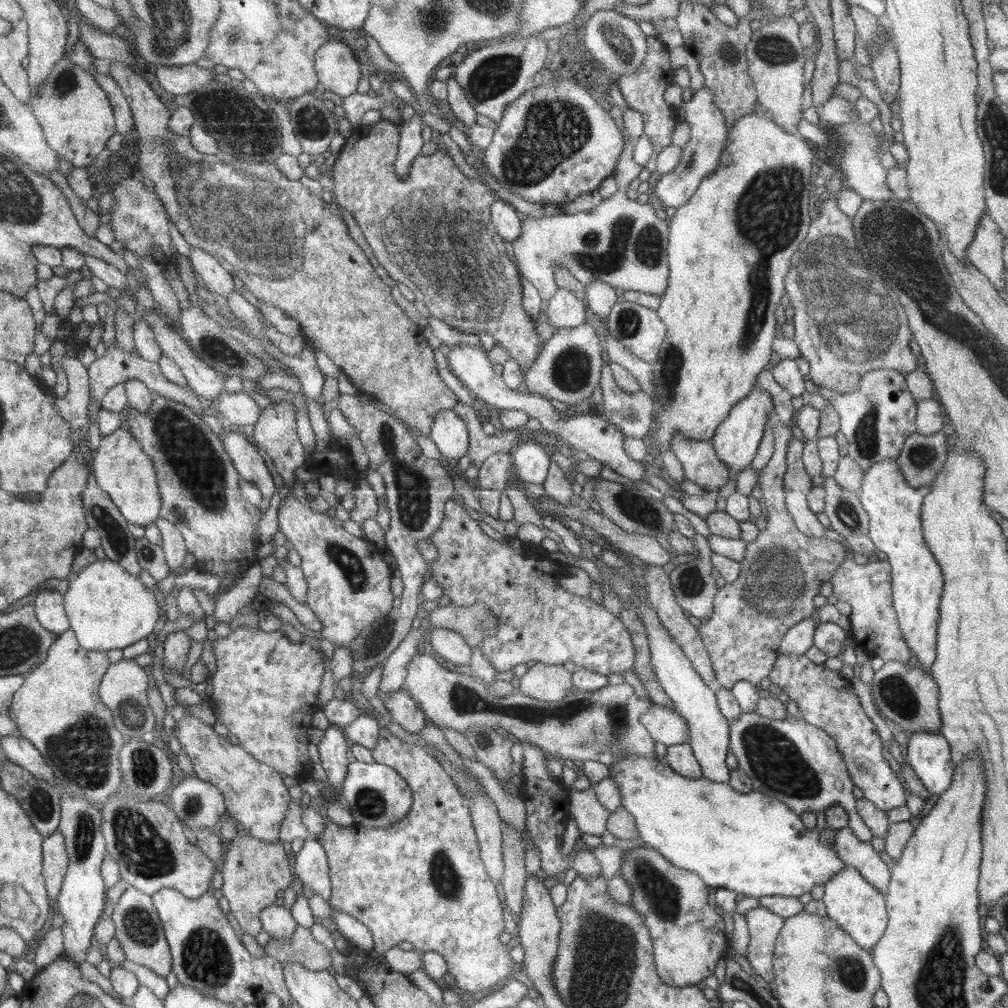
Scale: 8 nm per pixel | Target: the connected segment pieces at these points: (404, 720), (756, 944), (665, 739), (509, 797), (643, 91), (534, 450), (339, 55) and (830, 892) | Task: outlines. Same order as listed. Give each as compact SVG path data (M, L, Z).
M404 688L398 689L389 697L382 697L381 703L384 703L386 710L390 711L388 714L391 720L412 734L419 733L428 721L416 700L413 700Z
M763 907L746 912L749 948L746 960L755 976L761 977L769 987L774 981L773 952L785 919Z
M650 705L648 712L640 717L640 722L650 733L654 742L662 742L667 747L684 744L688 740L688 725L677 713L660 705Z
M463 756L459 757L464 762L464 766L469 768L472 774L476 775L488 797L494 801L500 818L517 831L523 831L527 814L525 802L520 798L520 794L513 795L505 791L499 780L493 776L490 769L482 762L466 760Z
M648 36L647 55L640 68L632 75L622 75L616 79L627 105L642 115L645 135L650 139L656 152L660 152L663 148L671 145L672 132L674 132L676 123L679 121L676 108L671 107L662 97L675 74L669 61L669 51L656 36Z
M520 440L510 453L516 477L523 482L543 485L551 458L536 440Z
M332 39L320 46L315 54L315 70L326 90L342 98L357 92L360 65L346 43Z
M846 865L825 882L824 902L827 917L834 920L862 948L872 952L887 929L885 897L872 886L855 867Z

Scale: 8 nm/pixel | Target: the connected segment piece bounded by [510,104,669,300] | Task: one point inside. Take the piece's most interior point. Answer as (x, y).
(621, 242)

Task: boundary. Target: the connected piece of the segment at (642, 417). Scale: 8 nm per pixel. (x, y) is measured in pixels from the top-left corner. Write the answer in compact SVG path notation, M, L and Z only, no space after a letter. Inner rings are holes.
M609 365L601 370L603 419L614 424L624 436L645 440L652 425L653 399L645 391L626 392L615 381Z

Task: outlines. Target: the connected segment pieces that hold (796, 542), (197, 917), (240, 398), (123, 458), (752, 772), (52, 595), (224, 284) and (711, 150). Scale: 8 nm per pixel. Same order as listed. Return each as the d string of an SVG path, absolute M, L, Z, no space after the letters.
M775 420L772 428L774 436L774 451L767 466L758 477L759 488L764 496L767 525L756 540L746 543L746 556L740 562L741 572L738 578L719 588L714 600L713 615L705 624L698 626L698 630L708 651L712 668L720 686L731 690L740 680L750 681L755 687L762 685L763 678L769 676L773 664L779 656L779 646L786 631L797 622L810 619L817 606L814 605L814 596L820 594L820 586L832 578L832 573L844 561L843 546L830 539L814 539L800 532L784 502L783 476L787 472L787 448L796 434L796 430Z
M161 888L151 898L170 948L171 970L174 971L182 985L191 986L198 992L206 992L208 996L215 996L218 1000L232 1005L238 999L242 1000L245 1005L256 1004L261 1006L268 992L276 994L282 1000L283 1006L286 1007L290 1004L293 998L285 985L282 963L271 958L268 954L264 958L252 958L243 942L236 936L226 915L219 908L218 900L213 895L206 892L198 899L188 899L173 888Z
M247 389L239 393L222 391L209 405L240 429L256 425L260 418L260 406L248 395Z
M116 430L102 437L94 452L92 476L100 490L104 490L112 503L122 513L128 523L146 526L154 523L161 510L160 494L156 486L156 474L152 462L140 448L140 444L126 430Z
M741 711L741 715L729 725L729 748L735 754L740 769L745 772L752 781L754 791L766 796L773 796L780 800L796 814L803 812L822 812L832 806L841 806L849 816L849 826L853 833L865 843L870 843L873 837L872 831L866 826L856 808L857 799L852 793L853 780L848 774L844 759L836 741L825 731L817 726L808 724L802 717L787 715L784 720L772 720L760 716L756 712Z
M51 586L37 592L29 602L34 607L38 622L46 630L59 635L70 629L70 621L64 608L63 595Z
M190 247L190 264L204 288L220 296L229 296L234 288L233 276L211 255L202 249Z
M707 87L700 91L692 92L692 99L682 104L684 108L685 121L690 126L690 141L681 149L680 164L662 178L656 184L653 192L664 202L665 206L678 208L686 204L691 196L696 192L702 179L716 170L720 162L725 140L728 138L727 124L722 111L714 104L714 93Z

